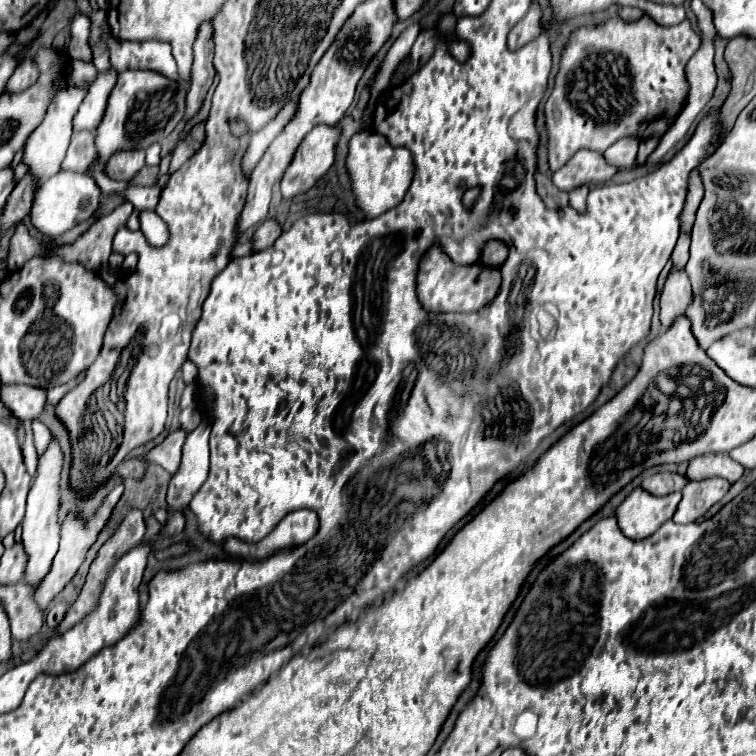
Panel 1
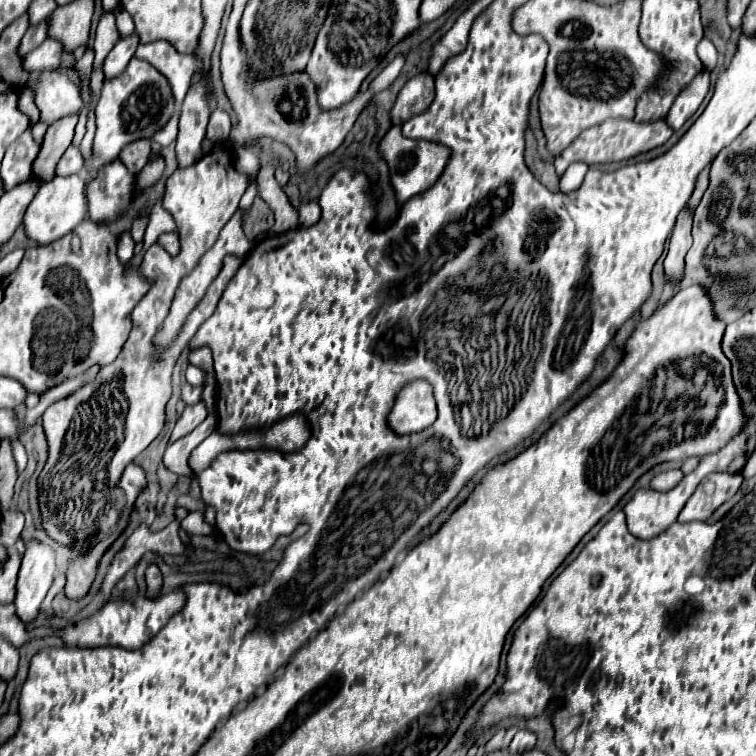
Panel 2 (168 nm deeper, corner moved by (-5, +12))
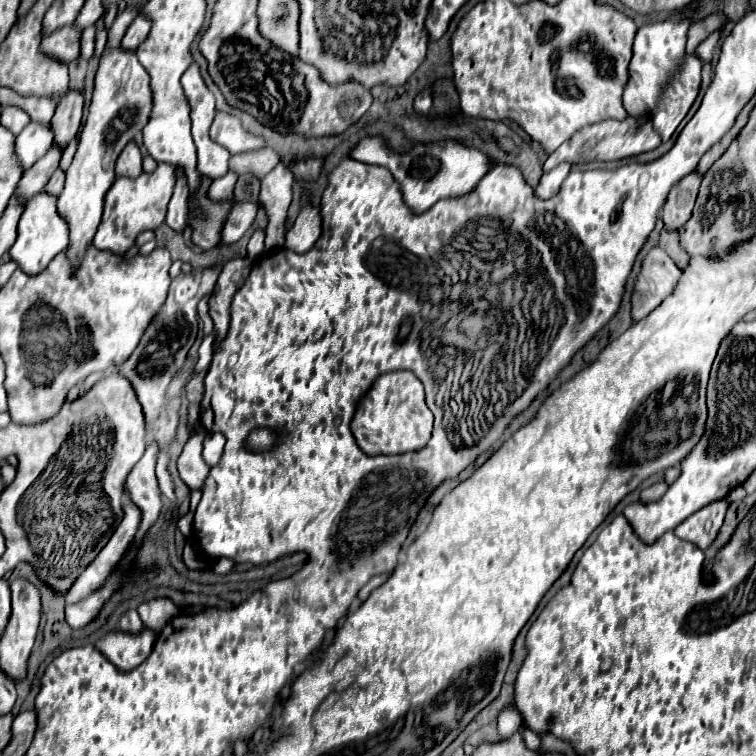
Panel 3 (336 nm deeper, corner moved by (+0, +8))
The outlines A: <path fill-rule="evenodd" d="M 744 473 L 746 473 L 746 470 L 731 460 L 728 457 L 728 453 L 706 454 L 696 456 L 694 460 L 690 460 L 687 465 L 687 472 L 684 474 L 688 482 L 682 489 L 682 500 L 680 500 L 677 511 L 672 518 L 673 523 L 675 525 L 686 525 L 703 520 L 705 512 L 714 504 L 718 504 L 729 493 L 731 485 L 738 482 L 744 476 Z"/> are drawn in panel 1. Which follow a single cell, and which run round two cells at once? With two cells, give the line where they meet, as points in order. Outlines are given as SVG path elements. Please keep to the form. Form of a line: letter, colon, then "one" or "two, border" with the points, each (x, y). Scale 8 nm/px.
A: two, border (688, 481), (717, 475), (724, 477), (731, 484)

